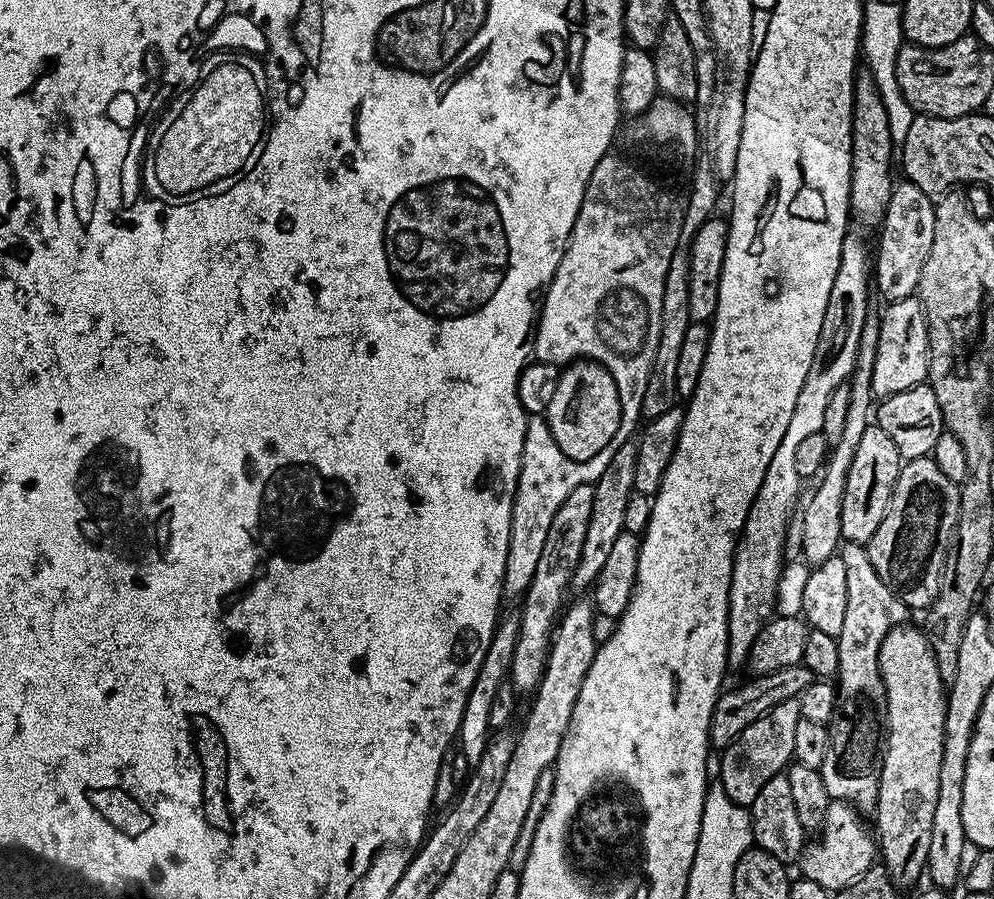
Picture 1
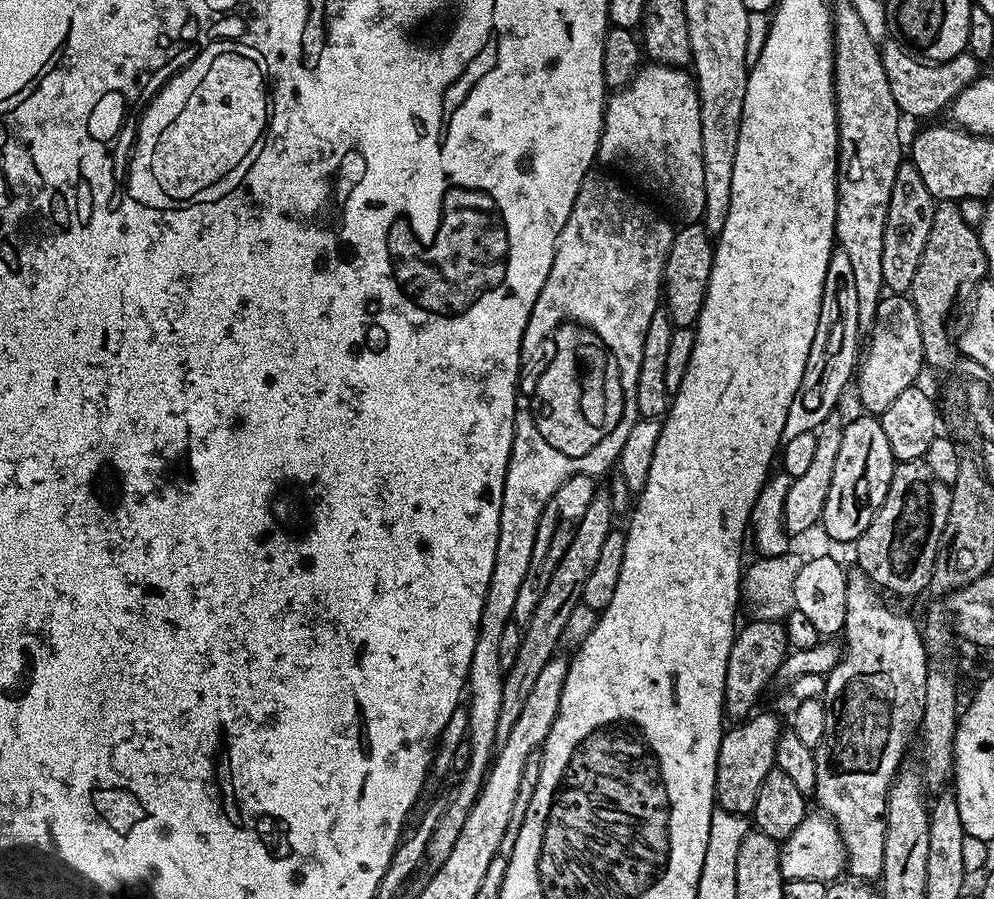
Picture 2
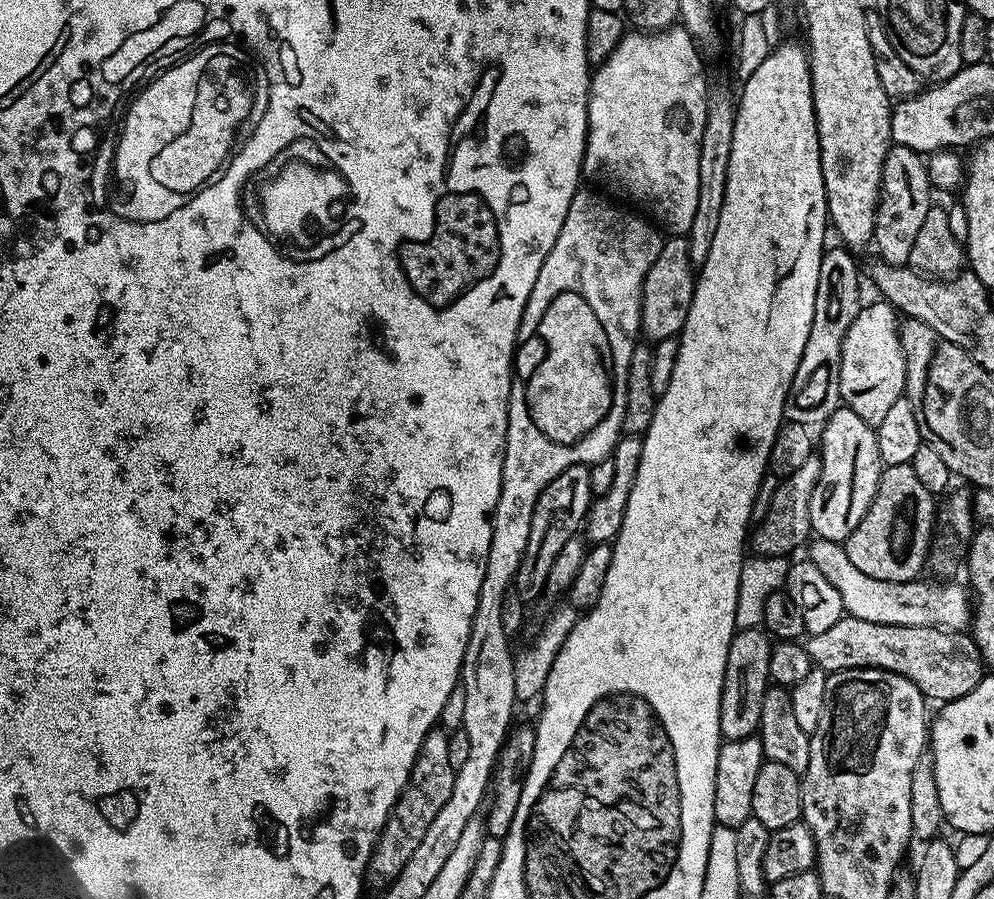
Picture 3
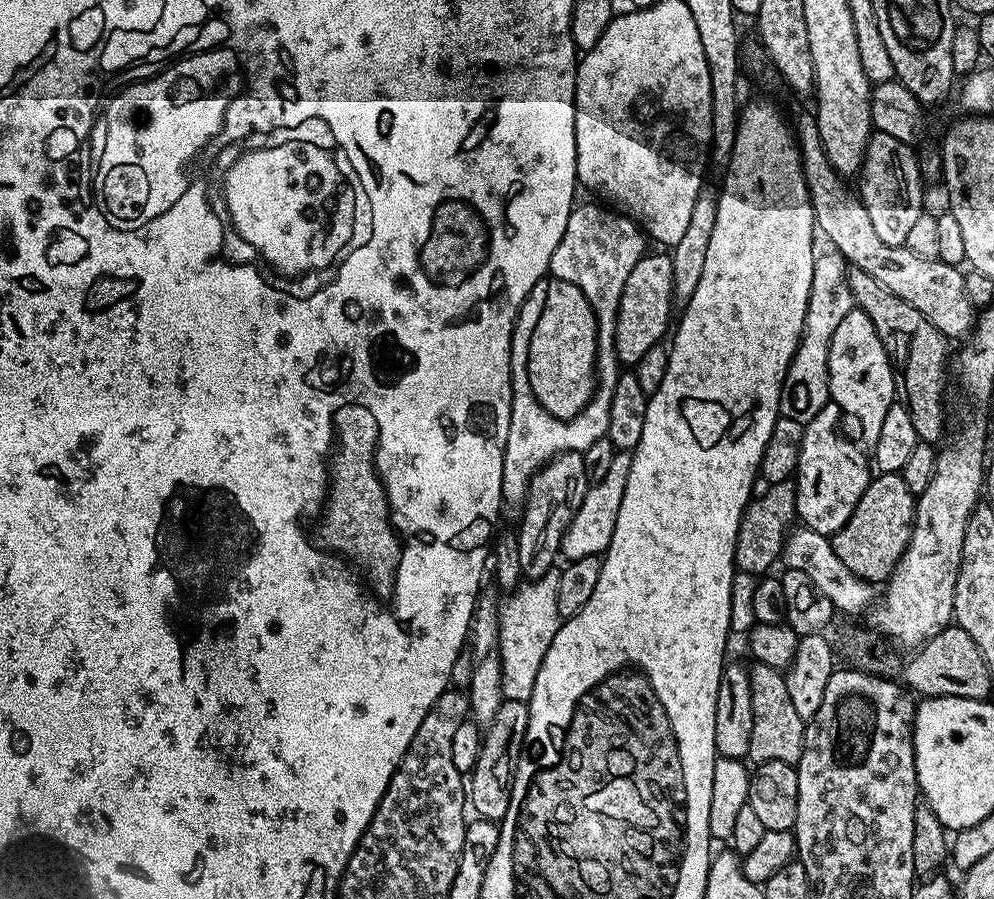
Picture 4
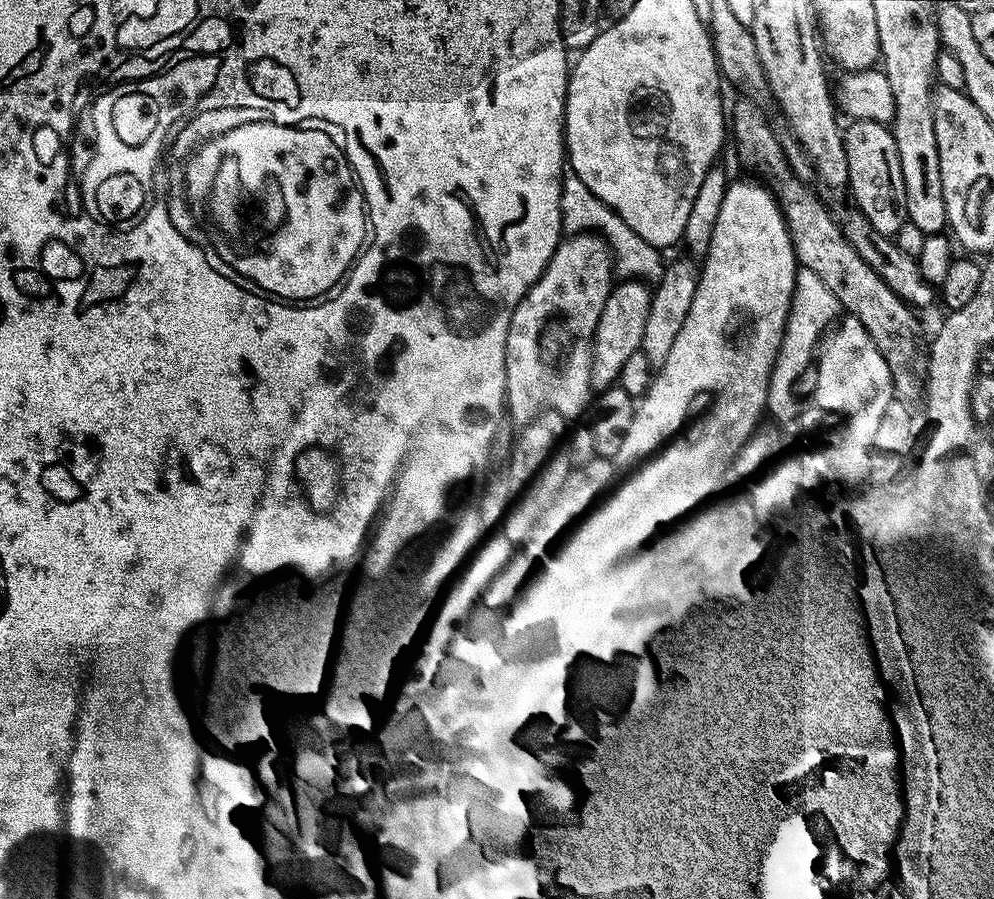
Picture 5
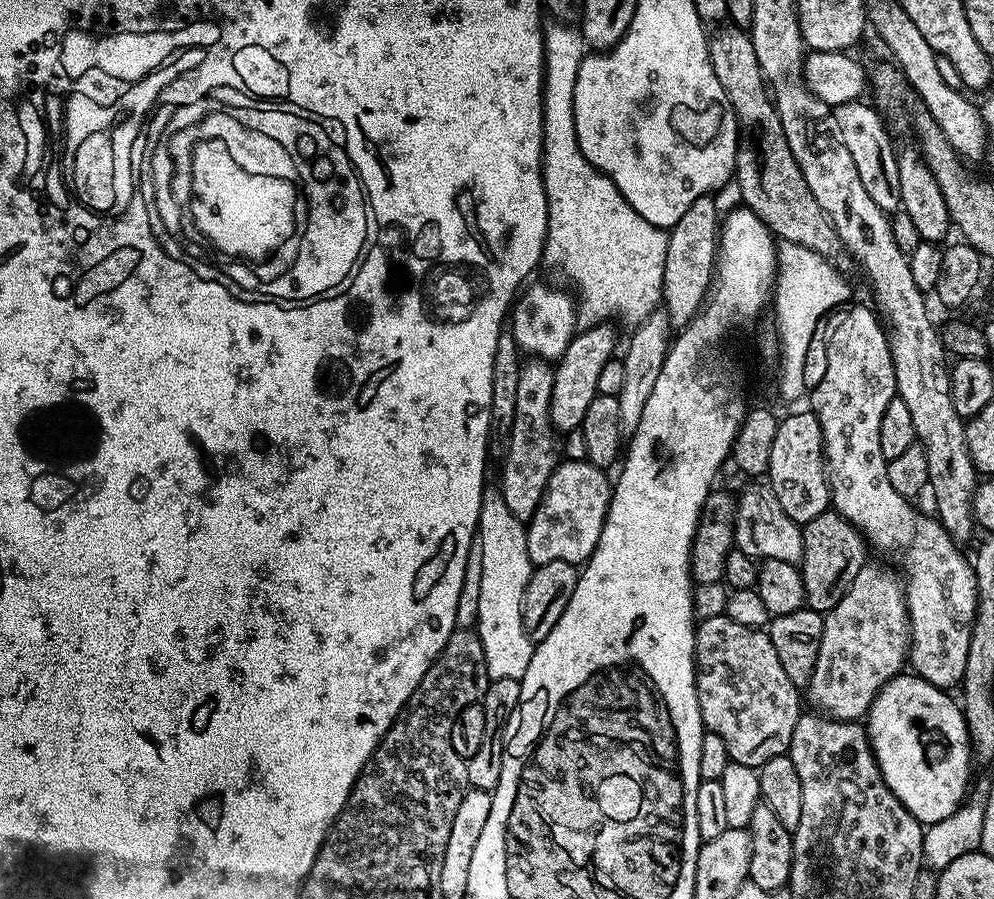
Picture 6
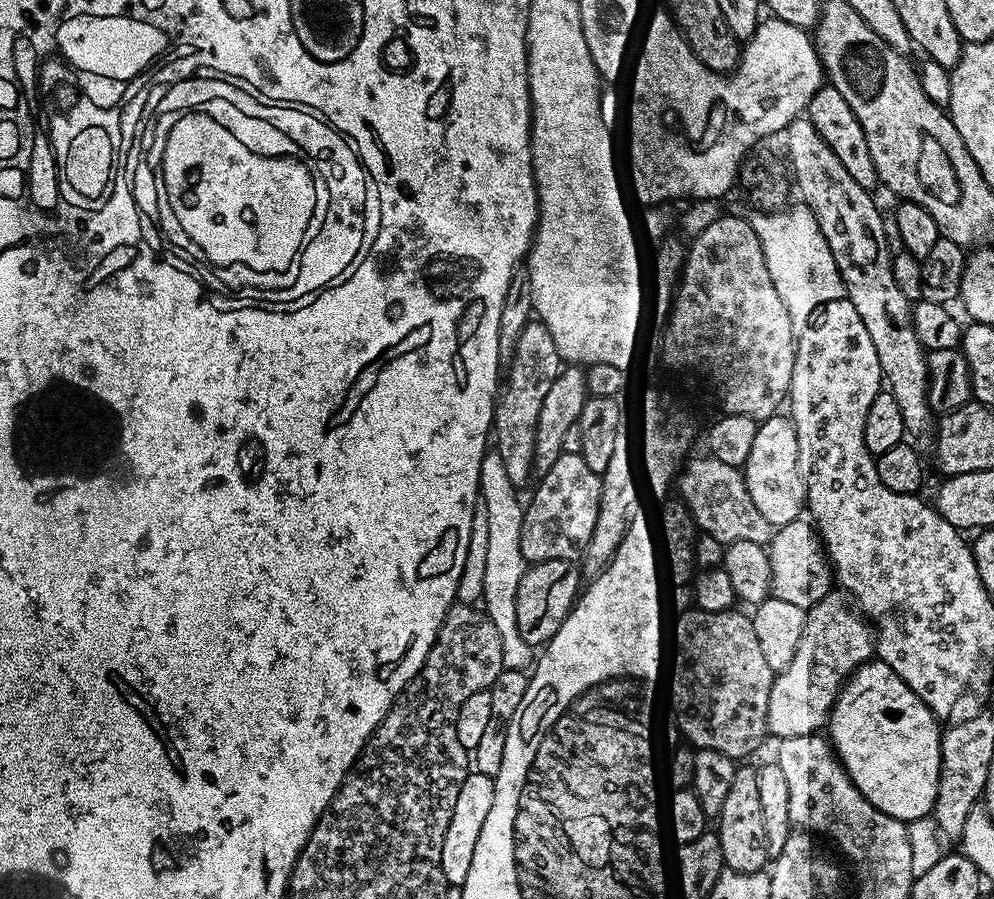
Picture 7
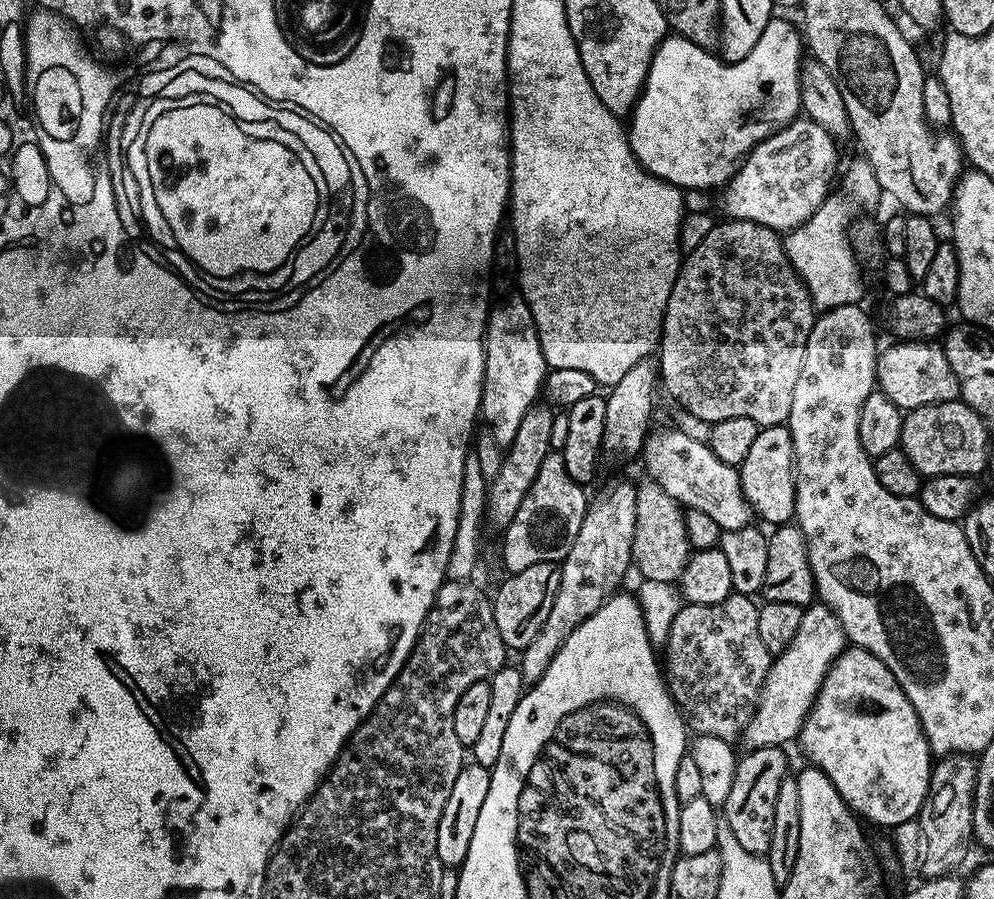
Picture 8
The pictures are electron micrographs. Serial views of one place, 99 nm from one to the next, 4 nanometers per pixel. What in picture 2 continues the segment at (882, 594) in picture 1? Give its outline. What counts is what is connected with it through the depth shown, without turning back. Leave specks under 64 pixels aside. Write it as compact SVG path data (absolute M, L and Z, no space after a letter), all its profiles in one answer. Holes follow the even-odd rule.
M859 566L848 572L846 622L842 633L842 640L845 641L839 662L826 677L822 695L826 710L826 734L822 734L822 742L814 749L818 770L814 800L820 803L819 811L840 831L847 871L860 882L879 881L882 874L888 792L905 763L908 735L911 732L913 735L918 724L918 705L924 699L928 673L928 653L924 651L924 637L918 624L900 612L891 612L880 601L879 595L881 593Z

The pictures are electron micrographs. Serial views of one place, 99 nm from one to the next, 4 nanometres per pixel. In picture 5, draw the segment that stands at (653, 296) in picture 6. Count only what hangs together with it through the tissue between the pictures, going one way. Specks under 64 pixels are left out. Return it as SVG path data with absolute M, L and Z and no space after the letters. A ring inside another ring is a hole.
M573 174L565 175L560 185L560 223L563 231L568 234L578 232L594 232L604 237L612 248L614 268L621 277L635 278L645 282L655 282L660 279L666 263L661 249L655 248L646 242L646 238L640 238L626 222L606 202L602 202L582 178Z

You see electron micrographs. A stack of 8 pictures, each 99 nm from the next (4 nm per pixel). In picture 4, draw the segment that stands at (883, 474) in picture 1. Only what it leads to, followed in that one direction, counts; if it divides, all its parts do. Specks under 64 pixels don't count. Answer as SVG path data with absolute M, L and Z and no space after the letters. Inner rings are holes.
M828 403L804 425L802 454L798 454L798 466L794 477L796 485L796 515L805 528L832 537L854 514L854 506L865 499L870 488L870 460L852 440L839 432L842 413L837 404Z

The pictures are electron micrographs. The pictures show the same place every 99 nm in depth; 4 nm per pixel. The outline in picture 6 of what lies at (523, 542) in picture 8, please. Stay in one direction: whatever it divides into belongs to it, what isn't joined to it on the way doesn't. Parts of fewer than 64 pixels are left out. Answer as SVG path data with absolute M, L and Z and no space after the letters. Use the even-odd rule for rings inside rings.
M561 459L546 486L538 510L526 522L526 547L533 565L546 562L566 562L583 565L592 556L602 534L613 485L605 469L589 464L587 459Z

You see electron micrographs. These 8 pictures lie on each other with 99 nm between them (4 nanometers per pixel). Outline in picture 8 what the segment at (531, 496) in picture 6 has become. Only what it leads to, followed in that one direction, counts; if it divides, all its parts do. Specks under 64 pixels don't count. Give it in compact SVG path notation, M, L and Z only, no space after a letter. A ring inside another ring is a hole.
M516 298L509 304L498 305L497 308L495 305L489 311L488 324L484 327L484 389L480 399L480 416L483 427L488 428L500 449L507 450L510 442L514 442L514 434L518 434L518 426L522 426L526 410L530 410L533 404L537 403L549 371L528 303L523 298Z

